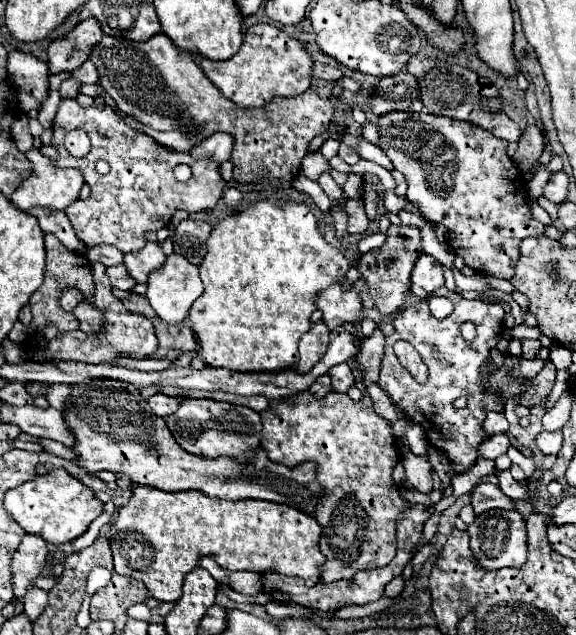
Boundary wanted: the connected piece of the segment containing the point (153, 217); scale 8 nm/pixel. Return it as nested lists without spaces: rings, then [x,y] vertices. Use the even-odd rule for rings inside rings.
[[[63,100],[55,120],[53,120],[53,140],[51,146],[57,150],[57,158],[53,158],[55,166],[61,168],[77,168],[85,184],[91,188],[89,198],[81,202],[73,202],[67,208],[67,216],[87,248],[111,244],[123,252],[141,250],[145,246],[145,232],[161,230],[169,224],[177,210],[185,210],[189,214],[211,210],[221,194],[225,180],[219,174],[219,164],[213,160],[193,160],[187,152],[173,152],[143,132],[131,130],[121,116],[117,116],[109,106],[97,108],[81,108],[77,100]],[[83,128],[91,138],[91,152],[85,158],[73,158],[65,152],[63,136],[69,130]],[[105,158],[111,166],[111,172],[101,176],[95,170],[95,160]],[[177,164],[189,164],[193,168],[193,176],[187,182],[177,182],[173,176],[173,168]]]

